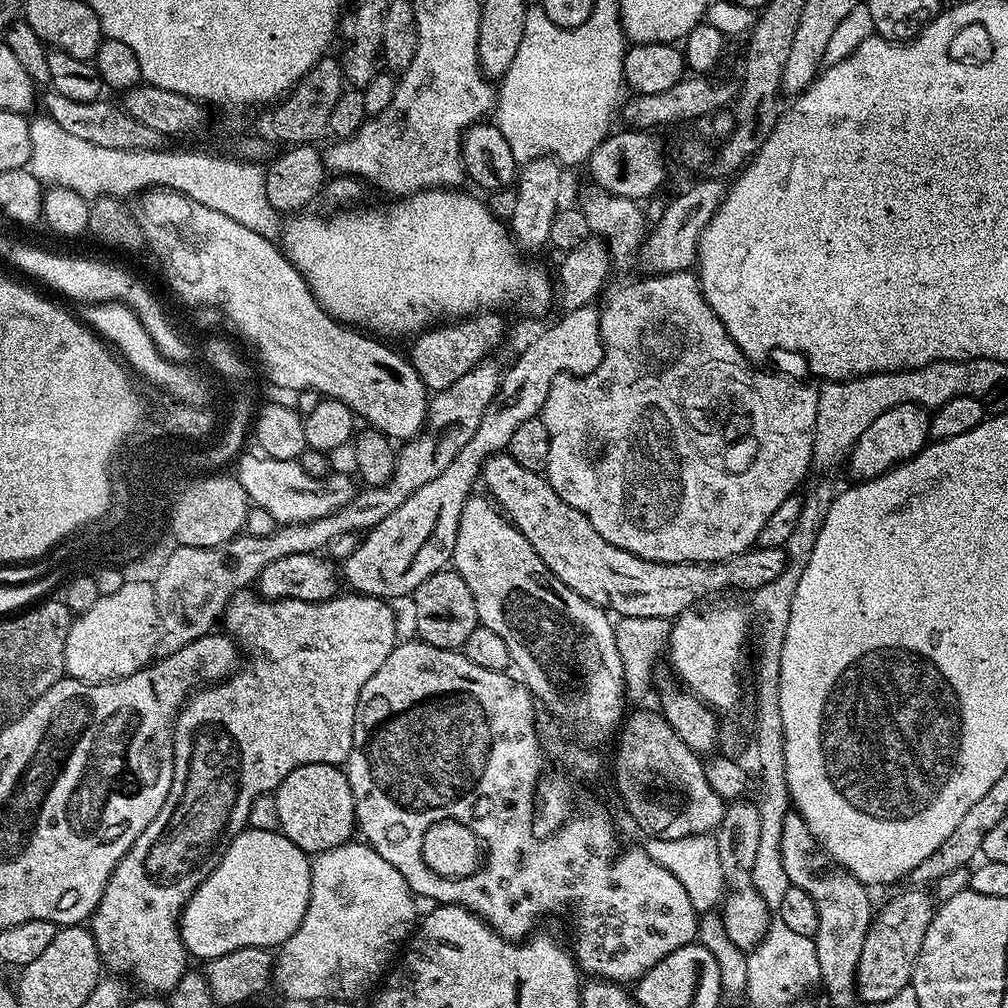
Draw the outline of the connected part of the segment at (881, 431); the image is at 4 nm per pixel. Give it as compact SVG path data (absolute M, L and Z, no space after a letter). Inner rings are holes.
M903 404L894 406L894 410L886 410L886 414L874 418L870 427L862 438L853 446L846 461L846 468L852 471L852 480L873 480L884 472L890 471L896 465L908 460L911 456L917 456L929 443L928 422L930 419L929 409L920 404Z

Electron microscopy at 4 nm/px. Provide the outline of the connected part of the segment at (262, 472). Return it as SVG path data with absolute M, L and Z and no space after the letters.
M244 450L234 464L236 480L243 486L249 501L255 507L266 510L276 520L277 525L300 524L329 516L353 499L356 486L344 474L331 473L328 477L310 475L299 459L279 461L259 451Z

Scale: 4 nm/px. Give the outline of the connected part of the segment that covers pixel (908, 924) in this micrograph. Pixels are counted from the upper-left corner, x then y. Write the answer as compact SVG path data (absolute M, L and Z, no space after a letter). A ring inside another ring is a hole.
M922 888L909 889L894 895L881 910L879 907L863 942L856 971L857 997L872 1006L889 1001L899 990L909 987L922 941L936 909L931 893L926 894L927 891Z

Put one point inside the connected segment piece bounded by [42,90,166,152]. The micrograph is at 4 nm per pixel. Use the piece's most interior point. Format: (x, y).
(107, 125)

